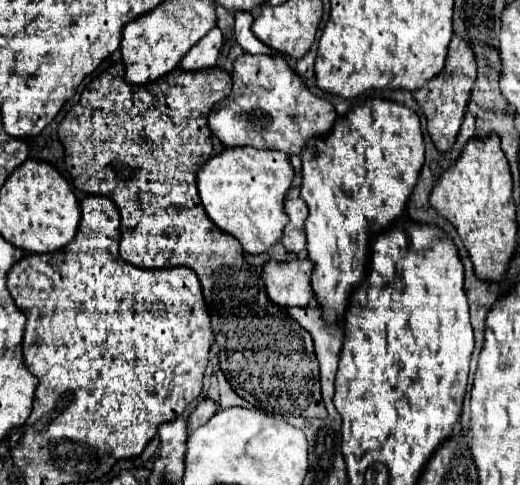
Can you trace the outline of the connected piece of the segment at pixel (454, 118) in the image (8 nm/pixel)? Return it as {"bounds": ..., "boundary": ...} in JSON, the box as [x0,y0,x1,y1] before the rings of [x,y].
{"bounds":[413,33,477,151],"boundary":[[[455,33],[449,43],[445,69],[441,73],[437,73],[437,77],[429,79],[421,89],[417,89],[417,93],[413,93],[413,97],[417,99],[417,103],[421,105],[425,117],[427,117],[427,131],[439,151],[447,151],[455,143],[457,131],[463,123],[465,107],[469,103],[469,93],[473,89],[475,75],[477,75],[477,69],[475,69],[473,51],[469,49],[469,43],[463,41],[459,33]]]}

